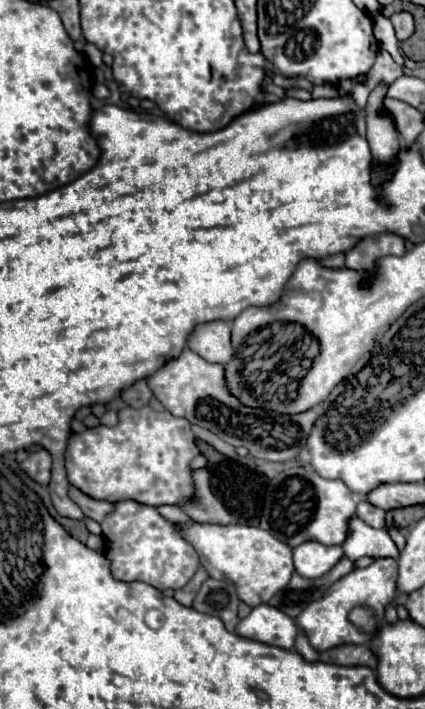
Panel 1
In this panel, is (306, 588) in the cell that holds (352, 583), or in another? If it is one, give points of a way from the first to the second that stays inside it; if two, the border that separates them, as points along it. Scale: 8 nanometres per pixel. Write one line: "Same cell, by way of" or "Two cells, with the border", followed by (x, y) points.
Two cells, with the border (295, 620), (312, 601), (321, 599), (323, 594), (326, 594), (326, 591), (338, 579), (341, 579), (355, 568)

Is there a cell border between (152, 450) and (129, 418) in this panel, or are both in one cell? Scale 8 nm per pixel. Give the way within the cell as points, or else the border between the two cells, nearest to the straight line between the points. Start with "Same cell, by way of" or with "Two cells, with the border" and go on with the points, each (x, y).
Same cell, by way of (149, 450), (137, 439)

